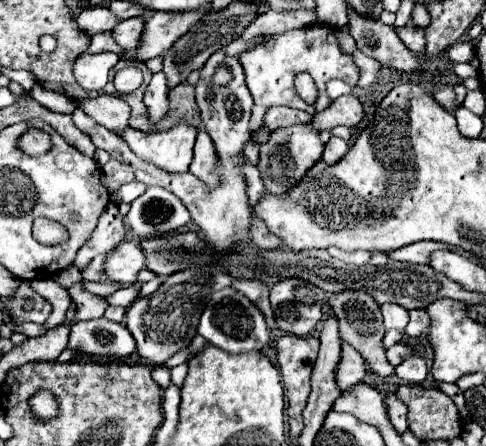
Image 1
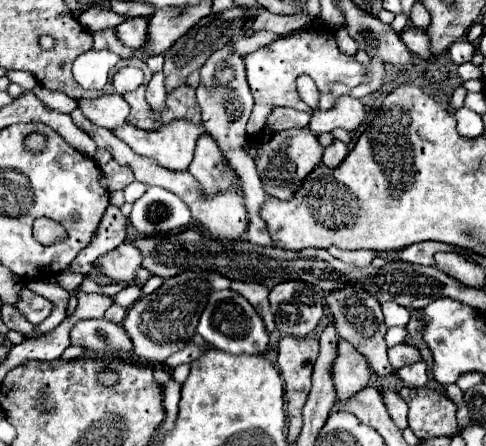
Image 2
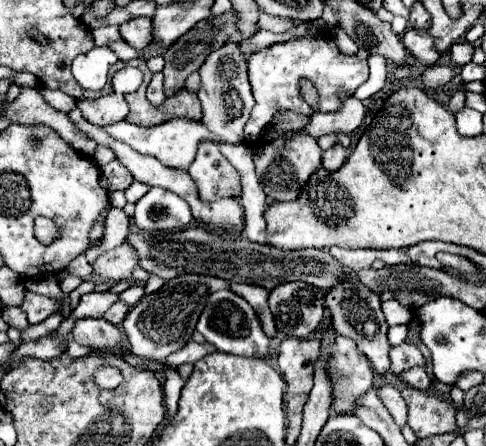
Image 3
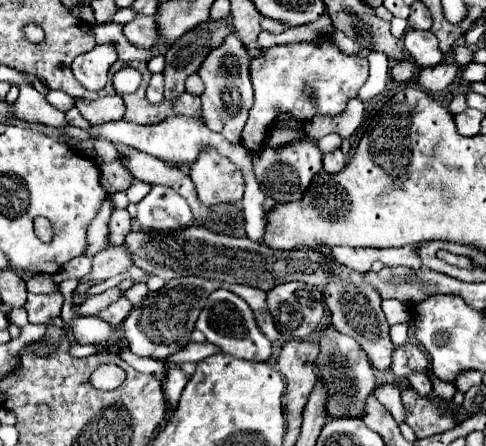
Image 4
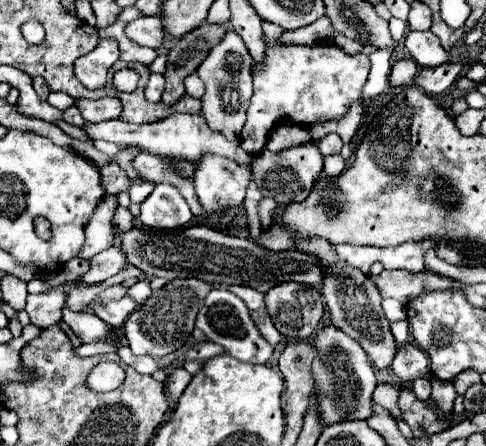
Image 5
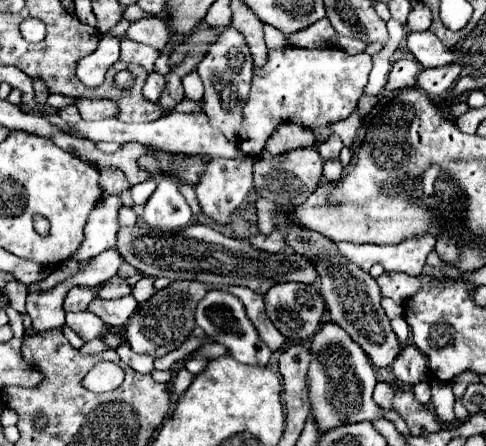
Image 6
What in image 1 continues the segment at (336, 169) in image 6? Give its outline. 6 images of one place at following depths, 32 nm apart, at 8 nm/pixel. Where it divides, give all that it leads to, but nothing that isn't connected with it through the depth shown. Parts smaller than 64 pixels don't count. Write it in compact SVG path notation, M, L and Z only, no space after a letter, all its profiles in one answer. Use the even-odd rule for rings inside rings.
M330 136L326 148L324 148L324 154L322 158L324 160L330 160L330 162L338 162L348 150L348 142L344 138L338 138L338 136Z

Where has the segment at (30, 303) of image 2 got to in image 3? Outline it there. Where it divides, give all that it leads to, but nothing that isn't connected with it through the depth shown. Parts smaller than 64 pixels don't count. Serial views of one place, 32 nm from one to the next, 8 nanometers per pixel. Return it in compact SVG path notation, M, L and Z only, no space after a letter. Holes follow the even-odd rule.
M26 290L20 308L26 312L30 324L40 324L60 308L60 301Z

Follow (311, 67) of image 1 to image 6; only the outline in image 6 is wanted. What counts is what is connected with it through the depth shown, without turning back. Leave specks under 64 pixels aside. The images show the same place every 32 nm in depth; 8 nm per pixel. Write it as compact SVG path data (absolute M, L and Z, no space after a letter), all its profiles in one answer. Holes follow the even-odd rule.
M286 46L278 50L268 50L268 60L262 68L254 70L254 80L252 80L252 94L248 98L248 104L244 106L244 122L240 128L240 148L248 156L258 156L264 150L264 144L268 136L282 124L282 122L294 122L304 128L318 128L322 134L316 138L316 146L324 142L332 132L328 126L332 122L344 120L358 104L358 98L364 94L364 86L368 82L368 74L372 68L370 54L362 52L358 56L350 56L340 48L296 48L296 46Z

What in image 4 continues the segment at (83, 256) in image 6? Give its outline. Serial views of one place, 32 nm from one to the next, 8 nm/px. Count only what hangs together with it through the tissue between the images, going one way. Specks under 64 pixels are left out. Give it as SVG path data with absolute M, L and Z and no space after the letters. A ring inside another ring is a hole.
M110 198L106 200L106 204L102 204L104 210L98 212L98 216L92 220L90 228L88 228L88 248L86 252L92 252L92 250L102 250L104 246L108 246L108 240L106 240L106 232L108 232L108 218L110 218L110 212L112 212L112 202Z

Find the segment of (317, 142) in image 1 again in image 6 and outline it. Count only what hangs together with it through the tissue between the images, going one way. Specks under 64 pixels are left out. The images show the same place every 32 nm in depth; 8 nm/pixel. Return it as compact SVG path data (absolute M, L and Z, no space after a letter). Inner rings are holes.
M316 146L308 148L296 148L292 152L276 154L272 156L268 150L264 150L260 156L254 158L254 188L262 198L268 198L276 202L278 206L298 206L304 204L306 198L316 190L322 176L322 158L316 150Z

